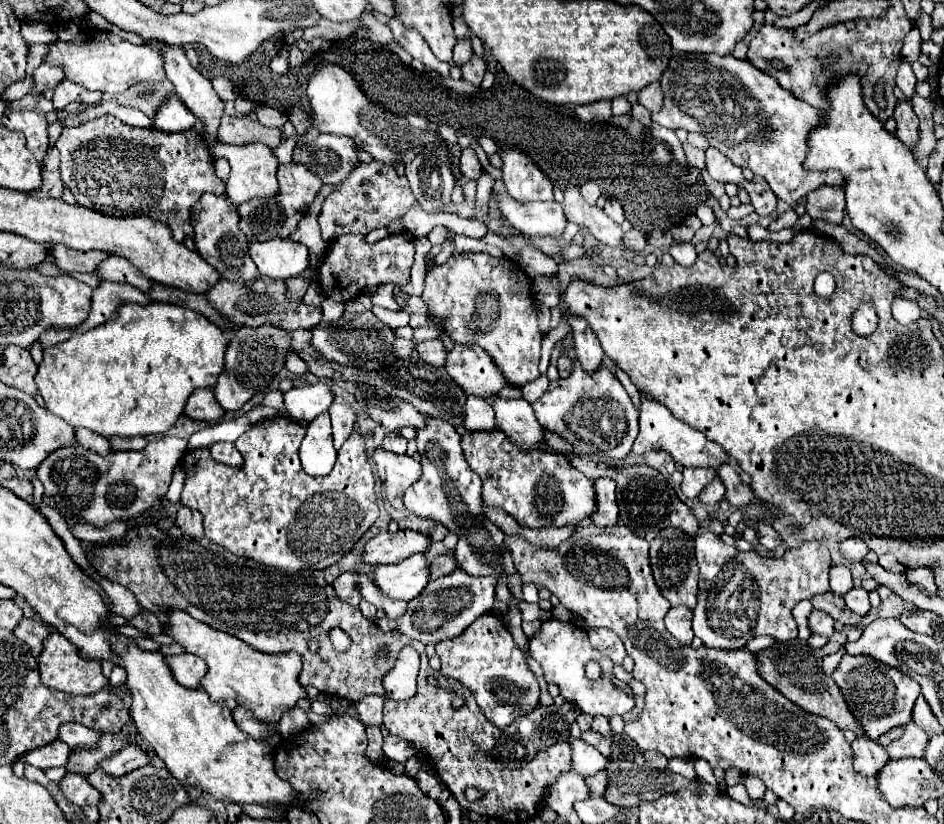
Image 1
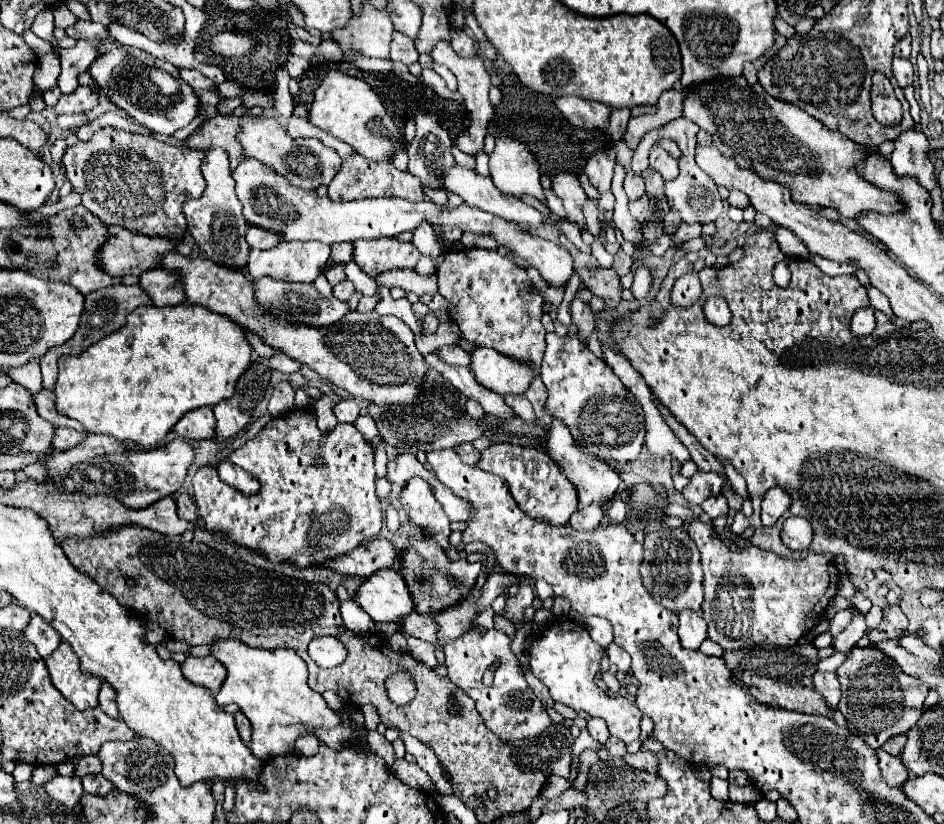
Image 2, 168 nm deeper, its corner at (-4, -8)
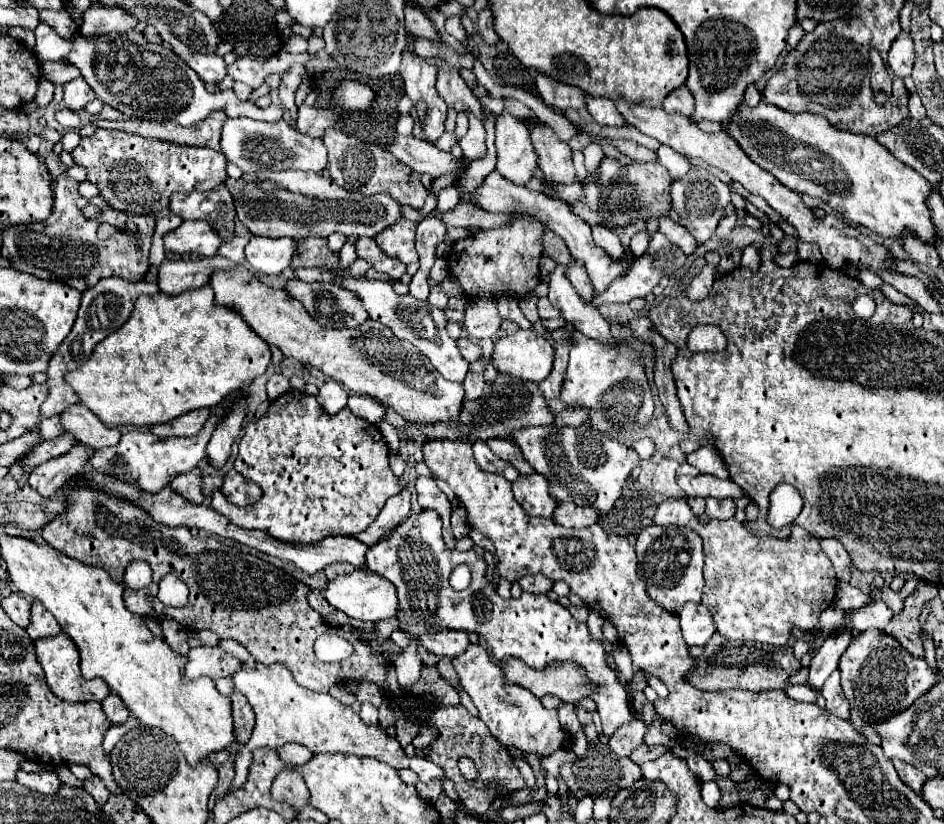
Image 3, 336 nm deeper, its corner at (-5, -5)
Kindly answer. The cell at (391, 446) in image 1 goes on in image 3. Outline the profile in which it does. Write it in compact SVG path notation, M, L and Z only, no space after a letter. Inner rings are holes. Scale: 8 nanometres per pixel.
M404 489L404 493L392 497L384 505L384 509L376 517L376 521L372 521L372 525L366 531L356 533L352 537L356 537L360 543L370 547L370 545L378 543L390 529L394 529L398 523L402 523L408 517L408 511L410 511L410 491Z

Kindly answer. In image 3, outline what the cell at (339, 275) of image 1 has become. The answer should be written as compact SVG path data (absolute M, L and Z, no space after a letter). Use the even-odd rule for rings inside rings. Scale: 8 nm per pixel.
M402 217L400 221L388 225L388 229L384 229L380 235L376 235L374 241L384 253L410 265L418 261L418 253L414 249L414 235L416 235L416 223Z

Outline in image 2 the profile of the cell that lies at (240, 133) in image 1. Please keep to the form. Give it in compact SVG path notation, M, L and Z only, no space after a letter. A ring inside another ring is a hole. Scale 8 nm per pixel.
M239 106L231 116L213 116L203 126L201 132L193 132L189 136L189 148L207 150L211 144L223 148L229 154L229 158L243 160L245 154L243 154L243 146L237 140L237 134L239 134L239 119L246 112L246 108Z

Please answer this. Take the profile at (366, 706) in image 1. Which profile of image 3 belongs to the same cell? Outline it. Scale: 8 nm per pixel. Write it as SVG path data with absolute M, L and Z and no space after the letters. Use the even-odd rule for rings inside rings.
M362 703L360 705L360 717L362 717L364 723L376 725L378 723L378 709L374 705L370 705L370 703Z

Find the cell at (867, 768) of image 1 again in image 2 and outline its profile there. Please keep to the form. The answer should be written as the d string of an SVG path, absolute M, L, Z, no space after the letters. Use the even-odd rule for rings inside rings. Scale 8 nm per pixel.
M881 748L875 750L875 756L877 756L877 760L879 760L881 778L883 778L889 786L899 786L899 784L903 784L903 780L907 780L909 772L907 772L907 768L903 766L901 758L891 756L891 754L887 754L887 752L881 750Z

